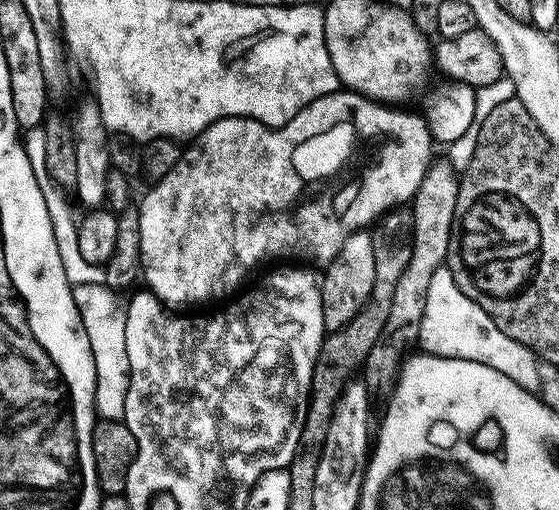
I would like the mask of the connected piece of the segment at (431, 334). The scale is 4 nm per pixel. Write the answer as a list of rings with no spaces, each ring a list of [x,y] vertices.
[[[447,265],[440,266],[430,279],[418,342],[424,345],[422,350],[425,354],[486,364],[514,380],[514,384],[523,390],[539,391],[540,362],[535,350],[518,344],[518,340],[510,340],[510,336],[506,336],[506,332],[502,332],[502,328],[498,328],[498,324],[494,324],[494,320],[490,320],[490,316],[486,316],[486,312],[482,312],[482,308],[462,292],[462,288],[458,288]]]

